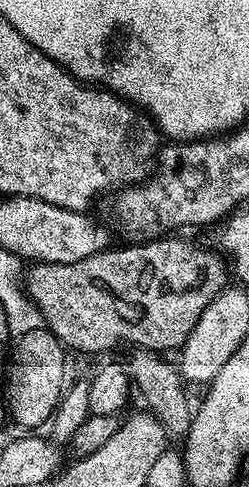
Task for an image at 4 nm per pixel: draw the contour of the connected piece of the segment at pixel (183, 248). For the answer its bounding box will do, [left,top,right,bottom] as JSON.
[23,235,227,353]

